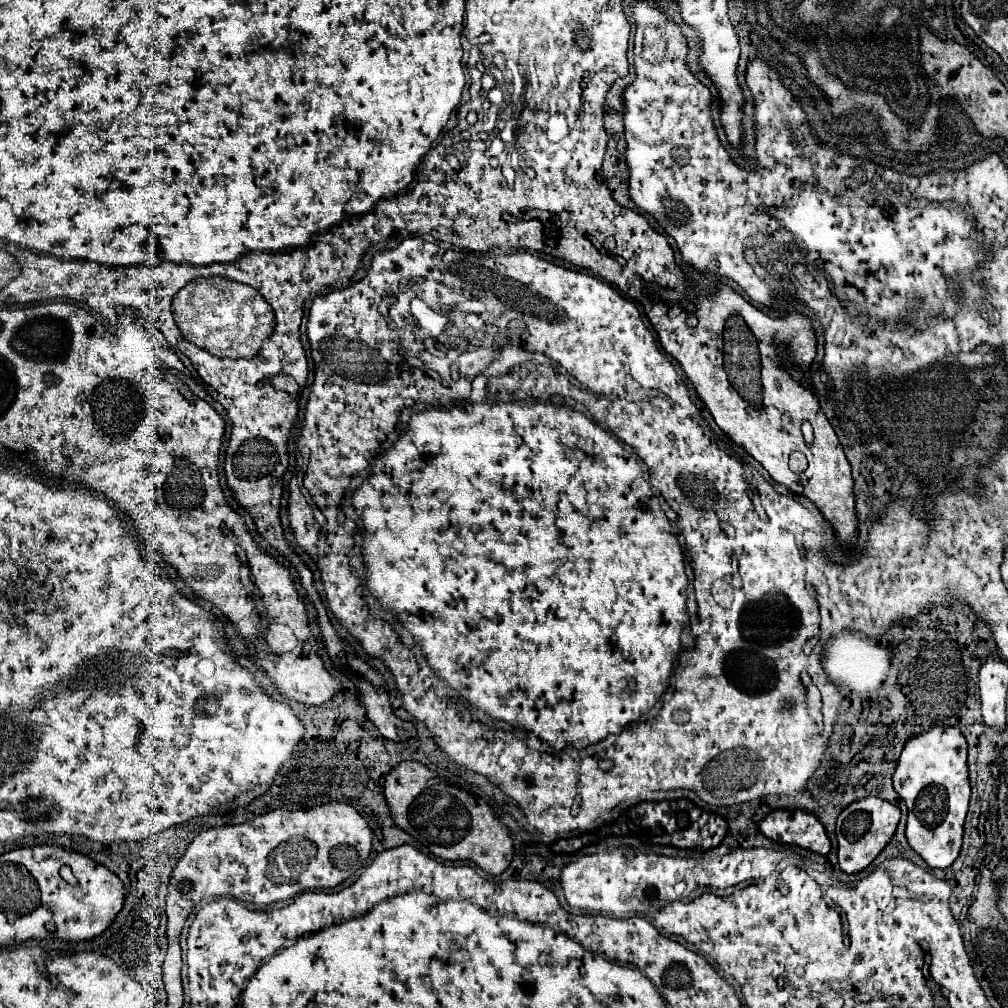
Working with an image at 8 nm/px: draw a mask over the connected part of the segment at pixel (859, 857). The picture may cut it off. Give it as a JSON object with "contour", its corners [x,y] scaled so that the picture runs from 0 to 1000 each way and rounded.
{"contour":[[[857,792],[845,796],[837,806],[833,806],[829,815],[829,831],[831,831],[831,857],[833,863],[839,867],[849,867],[857,863],[881,837],[889,823],[889,815],[893,813],[893,802],[883,798],[881,794],[871,792]]]}

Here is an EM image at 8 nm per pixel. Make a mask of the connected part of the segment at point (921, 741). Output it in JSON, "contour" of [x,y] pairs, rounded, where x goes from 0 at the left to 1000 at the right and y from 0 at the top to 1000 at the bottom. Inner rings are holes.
{"contour":[[[925,720],[905,730],[891,752],[887,784],[901,800],[899,831],[923,861],[940,861],[954,839],[956,812],[962,794],[958,750],[958,734],[950,722]]]}

